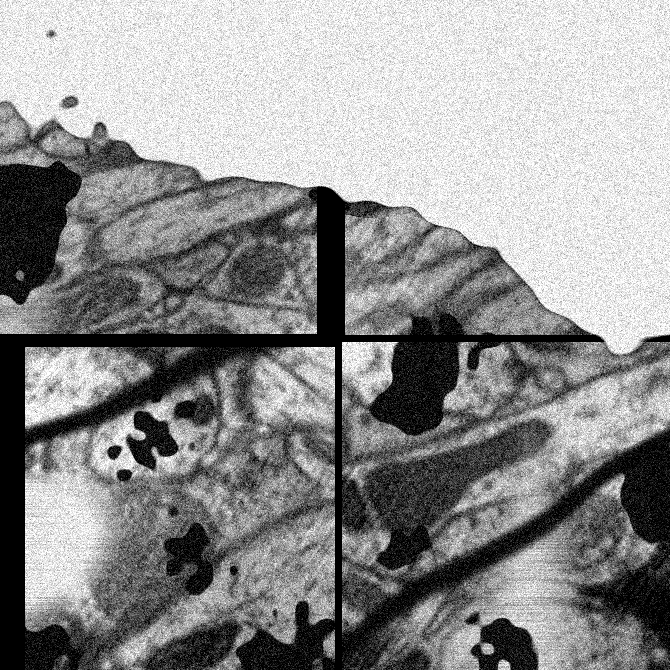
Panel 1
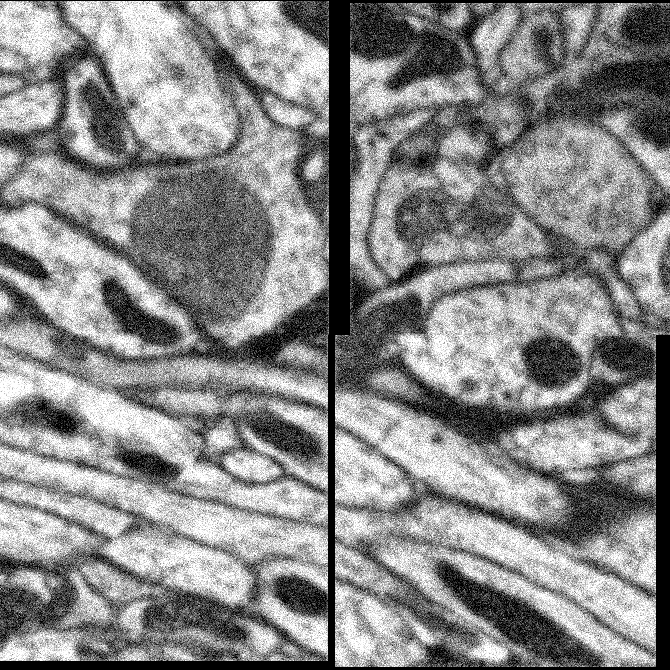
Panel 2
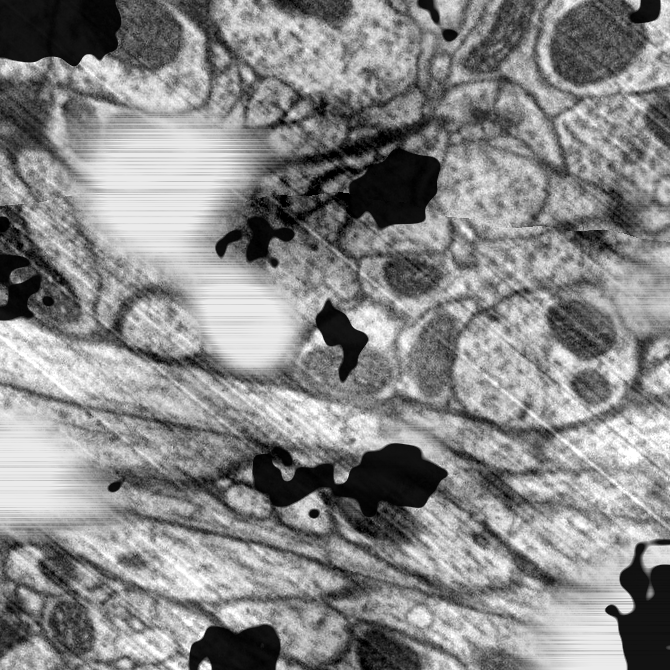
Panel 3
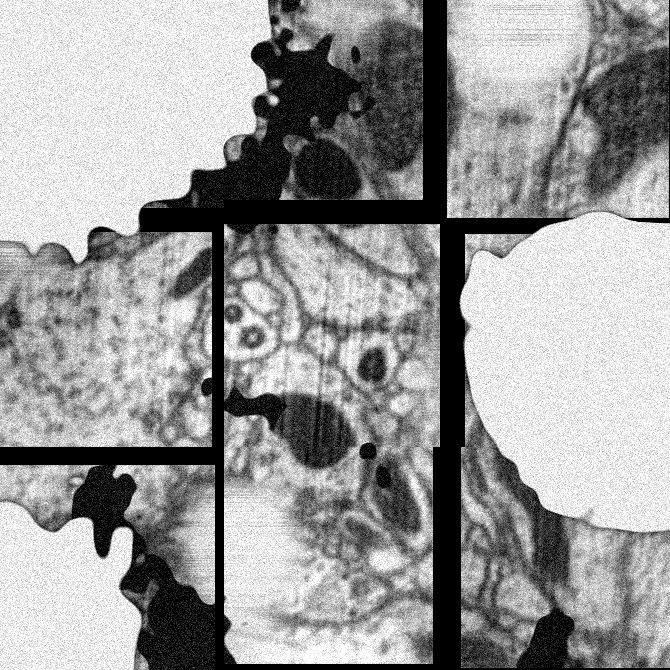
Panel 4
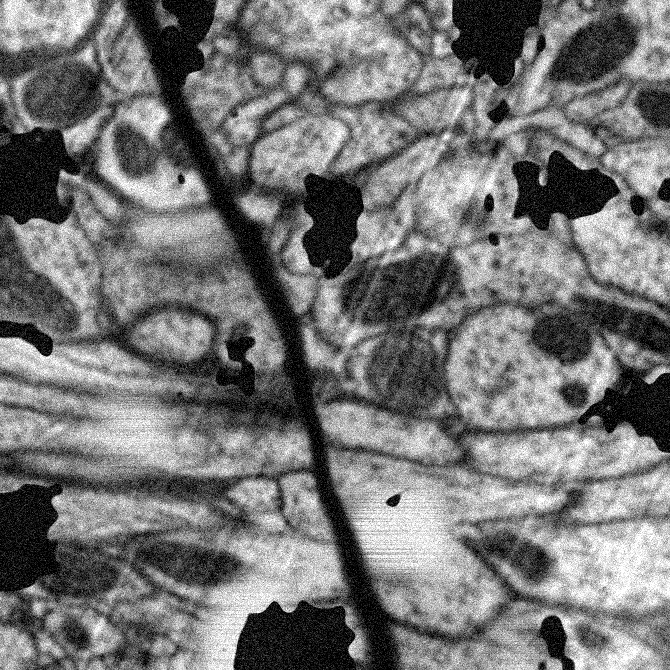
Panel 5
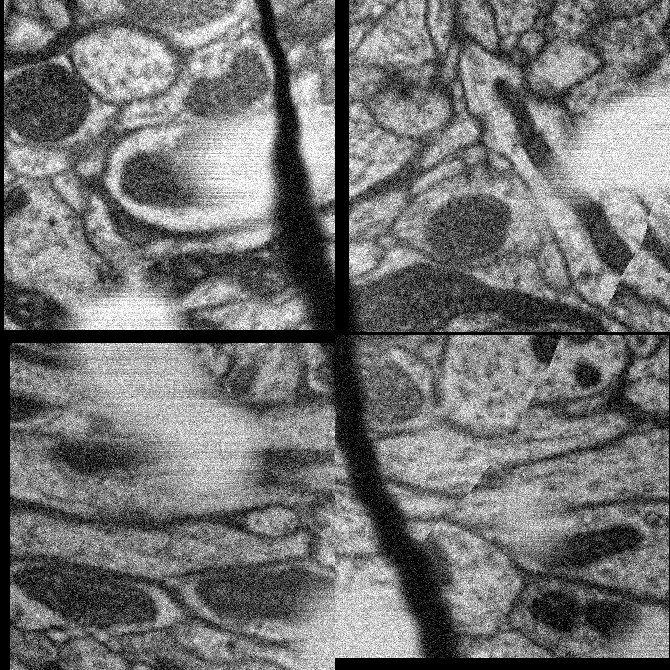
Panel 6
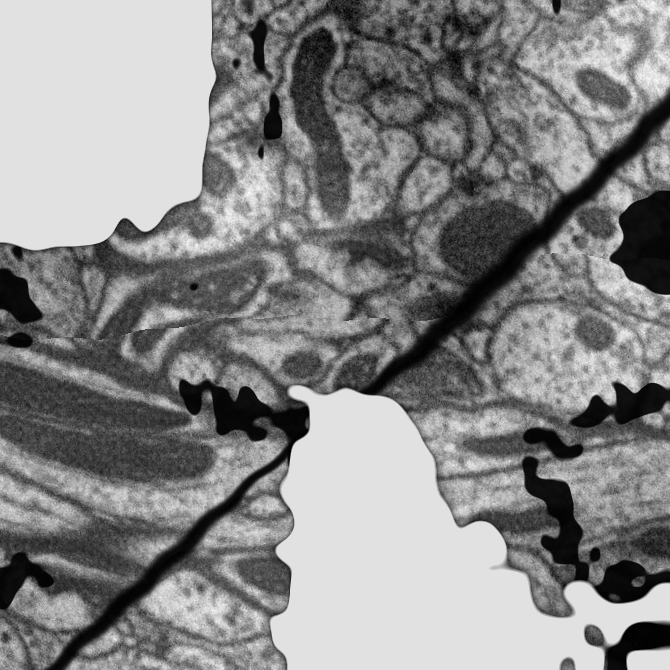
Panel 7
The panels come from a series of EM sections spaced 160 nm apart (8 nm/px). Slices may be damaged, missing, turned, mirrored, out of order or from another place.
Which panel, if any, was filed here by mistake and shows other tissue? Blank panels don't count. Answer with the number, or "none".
4

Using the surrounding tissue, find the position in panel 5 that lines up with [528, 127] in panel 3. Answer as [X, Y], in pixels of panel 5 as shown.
[537, 130]

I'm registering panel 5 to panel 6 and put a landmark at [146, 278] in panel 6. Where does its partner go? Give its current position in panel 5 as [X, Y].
[137, 273]

